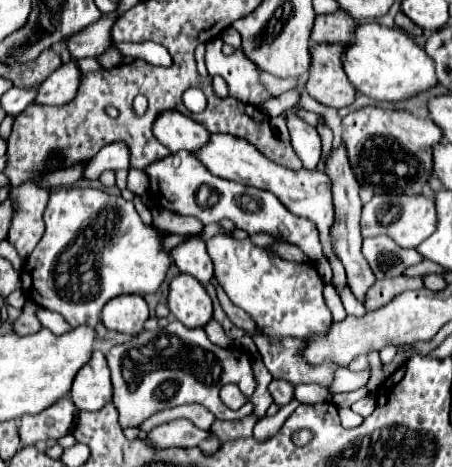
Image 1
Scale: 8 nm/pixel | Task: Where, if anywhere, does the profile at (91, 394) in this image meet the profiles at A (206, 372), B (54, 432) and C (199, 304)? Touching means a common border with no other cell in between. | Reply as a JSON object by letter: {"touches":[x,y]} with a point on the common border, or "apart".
{"A":{"touches":[109,377]},"B":{"touches":[73,402]},"C":"apart"}

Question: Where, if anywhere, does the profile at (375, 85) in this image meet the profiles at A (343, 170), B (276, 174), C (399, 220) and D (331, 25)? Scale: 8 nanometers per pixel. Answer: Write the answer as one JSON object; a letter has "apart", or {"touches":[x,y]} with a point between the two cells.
{"A":"apart","B":"apart","C":"apart","D":{"touches":[352,34]}}

